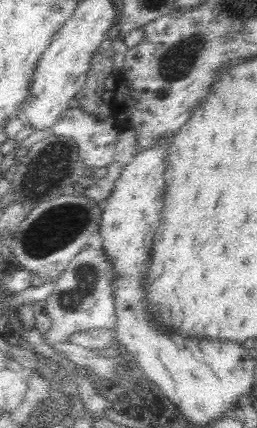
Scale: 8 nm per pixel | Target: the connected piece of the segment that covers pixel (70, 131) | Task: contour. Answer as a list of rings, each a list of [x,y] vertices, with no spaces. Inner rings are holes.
[[[75,104],[63,112],[51,128],[52,135],[76,141],[84,165],[106,169],[112,164],[119,133],[112,116],[106,120],[94,120]]]

